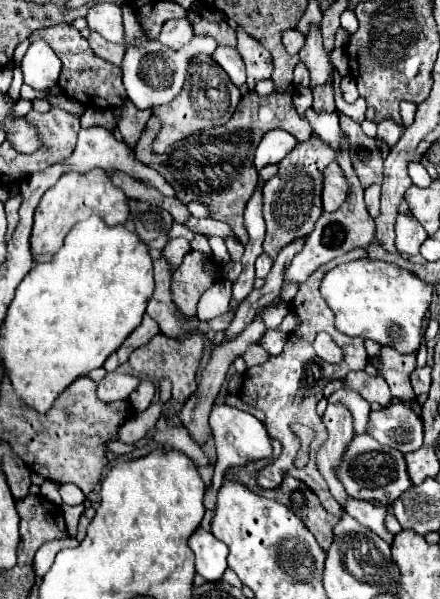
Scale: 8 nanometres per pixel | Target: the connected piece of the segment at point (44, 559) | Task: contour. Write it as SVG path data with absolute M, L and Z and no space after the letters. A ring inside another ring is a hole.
M70 536L64 538L64 540L52 540L52 542L44 544L36 552L36 558L34 558L34 572L36 572L36 576L42 578L50 570L50 566L54 564L56 554L60 550L64 550L64 548L76 548L76 546L78 546L78 540L76 538L70 538Z

